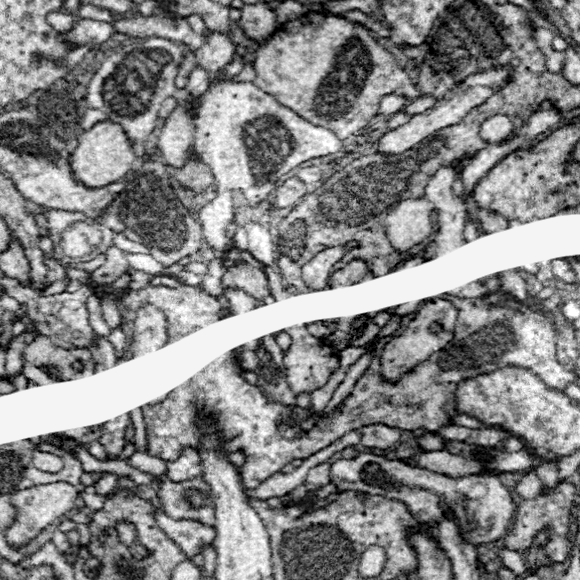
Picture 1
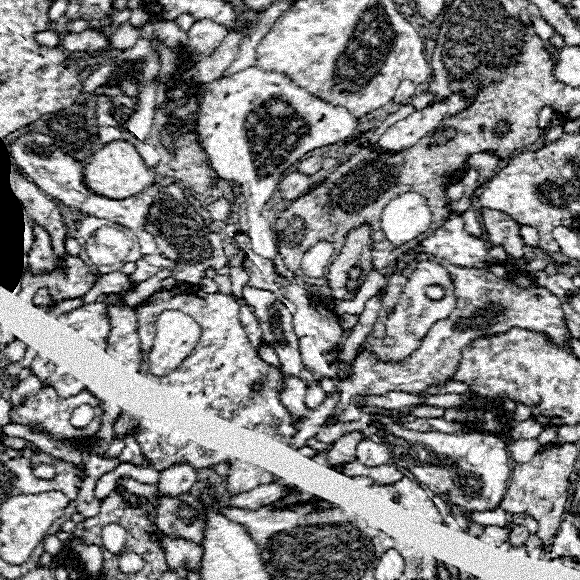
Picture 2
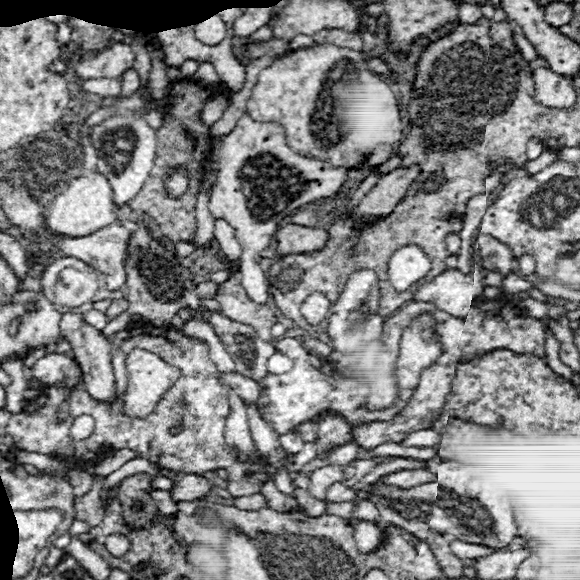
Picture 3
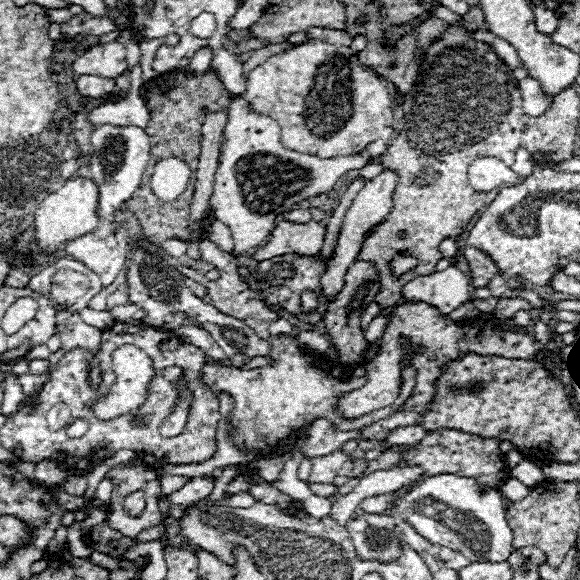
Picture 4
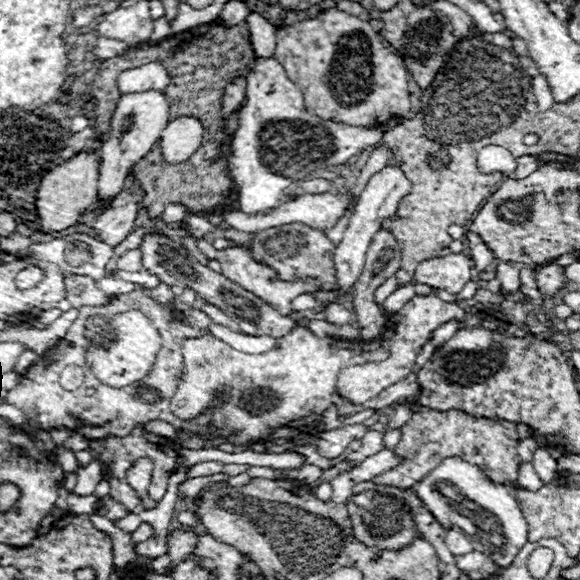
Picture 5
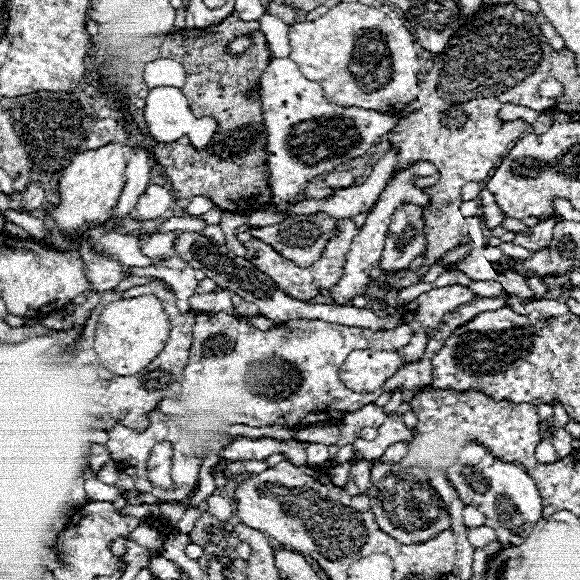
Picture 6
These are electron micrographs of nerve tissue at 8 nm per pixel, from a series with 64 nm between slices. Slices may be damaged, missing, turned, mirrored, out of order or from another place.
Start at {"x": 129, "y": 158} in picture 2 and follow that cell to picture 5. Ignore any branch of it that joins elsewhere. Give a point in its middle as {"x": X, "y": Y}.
{"x": 68, "y": 191}

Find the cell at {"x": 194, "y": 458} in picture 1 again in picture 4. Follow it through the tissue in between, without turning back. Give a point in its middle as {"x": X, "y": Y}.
{"x": 197, "y": 487}

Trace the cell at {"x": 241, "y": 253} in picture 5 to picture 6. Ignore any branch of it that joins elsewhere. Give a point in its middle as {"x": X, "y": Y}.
{"x": 303, "y": 284}

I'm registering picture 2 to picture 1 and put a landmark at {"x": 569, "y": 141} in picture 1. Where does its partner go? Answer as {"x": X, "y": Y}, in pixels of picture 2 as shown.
{"x": 574, "y": 143}

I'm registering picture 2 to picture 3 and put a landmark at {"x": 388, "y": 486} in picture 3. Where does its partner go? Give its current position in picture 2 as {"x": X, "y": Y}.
{"x": 400, "y": 433}

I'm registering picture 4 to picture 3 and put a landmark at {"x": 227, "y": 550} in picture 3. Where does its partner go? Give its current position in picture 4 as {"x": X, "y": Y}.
{"x": 224, "y": 547}

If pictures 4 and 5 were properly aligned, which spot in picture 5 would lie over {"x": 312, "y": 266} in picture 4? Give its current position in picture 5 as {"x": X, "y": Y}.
{"x": 328, "y": 238}

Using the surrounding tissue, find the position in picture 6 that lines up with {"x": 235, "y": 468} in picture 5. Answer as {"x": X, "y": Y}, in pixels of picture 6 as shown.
{"x": 258, "y": 449}

